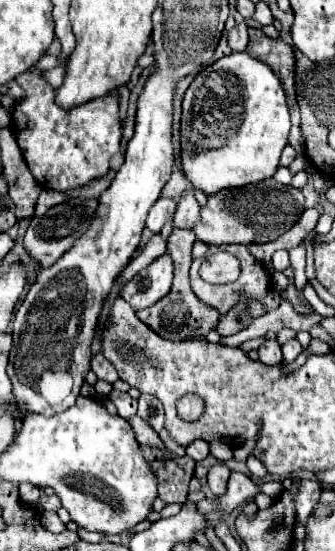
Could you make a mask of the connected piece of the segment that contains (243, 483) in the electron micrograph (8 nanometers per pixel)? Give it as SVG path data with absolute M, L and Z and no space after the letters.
M231 472L227 492L216 500L206 498L197 502L197 510L204 515L210 513L211 510L215 510L215 508L223 510L223 512L231 512L241 502L251 500L257 492L263 492L263 494L273 498L277 492L281 492L281 488L276 488L276 482L265 482L263 486L255 486L249 476L245 476L241 472Z

